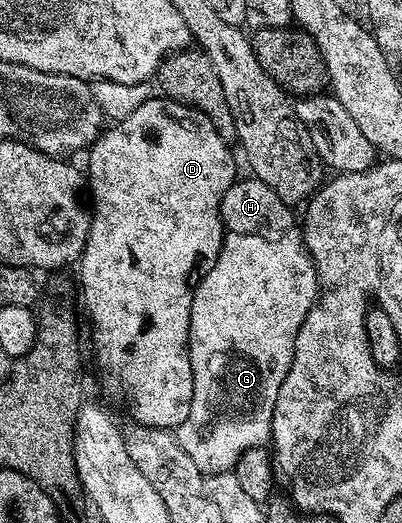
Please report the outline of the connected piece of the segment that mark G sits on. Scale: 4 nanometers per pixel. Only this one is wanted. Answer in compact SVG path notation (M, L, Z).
M225 233L214 268L200 279L192 295L188 328L188 355L193 376L190 416L174 433L178 444L205 474L232 470L246 448L263 446L272 435L272 399L292 367L294 340L302 320L320 292L316 269L299 233L263 238L257 234Z

